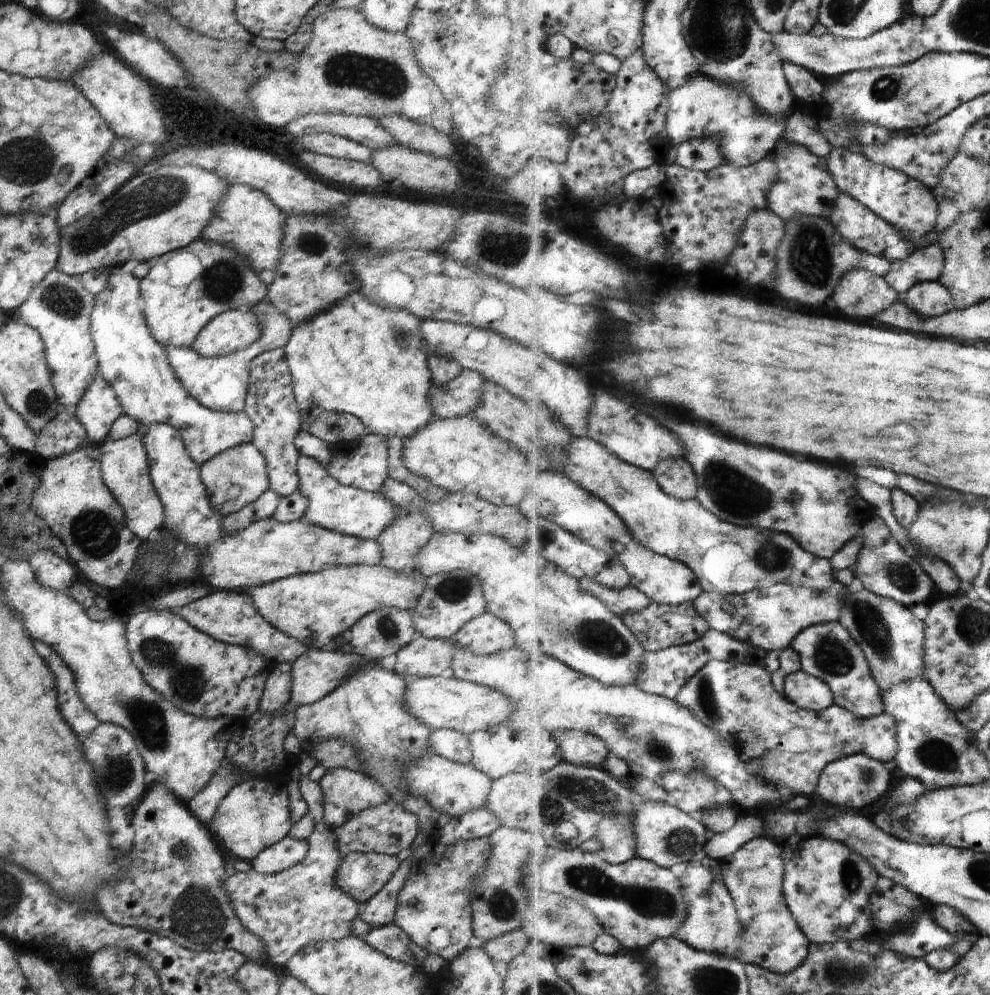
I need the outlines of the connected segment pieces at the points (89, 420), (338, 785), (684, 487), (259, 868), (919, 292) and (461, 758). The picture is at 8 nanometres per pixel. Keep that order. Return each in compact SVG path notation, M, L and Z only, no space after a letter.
M96 374L94 382L88 386L84 396L76 406L76 420L80 422L88 440L102 445L106 441L110 426L123 415L122 406L112 386Z
M346 768L327 770L318 784L323 793L324 822L330 829L342 826L350 816L358 814L370 806L385 804L390 799L390 794L381 788L376 780Z
M668 458L653 471L656 480L667 494L678 499L696 499L699 479L695 467L686 458Z
M286 836L277 844L264 848L260 854L249 863L252 869L260 874L278 874L296 866L308 855L309 843L298 841Z
M939 281L922 282L900 300L911 307L912 311L926 317L942 317L956 310L956 300L952 292Z
M437 729L428 736L431 750L439 756L452 762L471 765L472 754L469 750L469 740L464 733L456 730Z

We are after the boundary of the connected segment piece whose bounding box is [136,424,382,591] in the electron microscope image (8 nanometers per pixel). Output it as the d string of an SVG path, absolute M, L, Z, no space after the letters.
M164 424L140 425L136 435L143 443L149 461L150 480L164 508L163 526L188 548L194 548L200 552L200 560L198 560L200 574L206 578L206 582L212 586L212 589L240 591L296 574L317 572L328 566L378 565L380 563L382 554L376 541L362 540L339 534L334 530L325 530L303 519L280 523L271 517L265 520L256 520L246 526L244 530L224 532L223 515L215 510L210 503L206 488L201 482L199 465L190 458L178 431L172 429L172 426Z

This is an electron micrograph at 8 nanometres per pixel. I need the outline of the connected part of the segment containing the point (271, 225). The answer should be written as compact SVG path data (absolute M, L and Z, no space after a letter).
M230 185L220 206L216 206L214 216L200 234L201 240L224 244L235 249L240 256L245 256L252 270L261 278L264 285L272 284L276 276L278 260L282 258L285 215L260 190L247 185Z

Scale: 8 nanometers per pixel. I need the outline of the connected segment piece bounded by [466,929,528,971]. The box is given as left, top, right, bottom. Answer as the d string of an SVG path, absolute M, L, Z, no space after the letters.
M522 929L510 930L498 938L492 940L478 940L473 937L472 941L466 946L468 948L482 948L490 956L492 962L498 964L504 971L505 967L520 954L525 953L528 940L526 933Z

